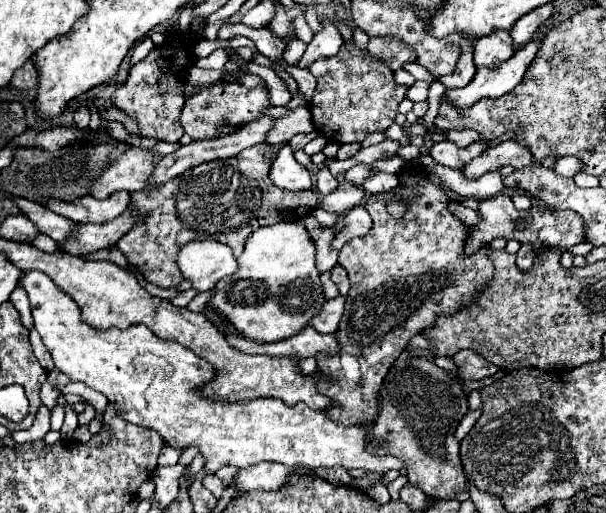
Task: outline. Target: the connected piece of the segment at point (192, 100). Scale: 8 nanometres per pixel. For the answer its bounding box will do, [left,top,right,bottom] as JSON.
[182,80,272,140]

